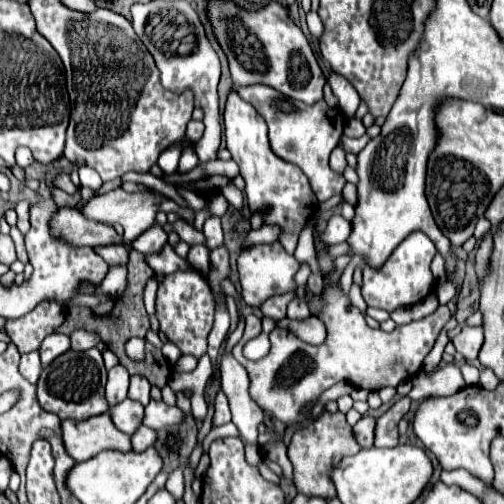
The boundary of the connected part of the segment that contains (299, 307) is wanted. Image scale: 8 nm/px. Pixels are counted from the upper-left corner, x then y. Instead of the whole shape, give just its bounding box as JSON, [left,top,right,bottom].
[287,298,311,320]

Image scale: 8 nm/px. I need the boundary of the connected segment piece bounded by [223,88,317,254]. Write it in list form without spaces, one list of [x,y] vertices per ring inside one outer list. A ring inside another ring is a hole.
[[[235,88],[227,96],[223,118],[225,118],[227,150],[231,152],[233,160],[239,164],[241,176],[245,180],[245,196],[247,196],[249,210],[255,212],[255,210],[269,208],[265,222],[281,226],[283,234],[281,234],[279,242],[283,244],[283,248],[289,254],[293,254],[299,232],[303,230],[305,222],[317,210],[317,198],[309,186],[307,176],[295,164],[289,164],[273,154],[273,150],[269,148],[267,124],[265,124],[263,116],[257,114],[249,102],[243,102]]]

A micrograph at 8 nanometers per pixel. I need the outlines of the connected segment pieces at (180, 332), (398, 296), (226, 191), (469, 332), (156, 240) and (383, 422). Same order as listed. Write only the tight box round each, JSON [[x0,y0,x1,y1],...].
[[157,270,214,358],[361,232,437,312],[221,184,245,214],[451,326,483,362],[131,224,167,254],[375,398,411,448]]

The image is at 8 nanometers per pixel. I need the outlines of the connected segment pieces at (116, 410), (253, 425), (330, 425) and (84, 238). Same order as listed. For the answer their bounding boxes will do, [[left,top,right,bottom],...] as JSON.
[[109,398,145,434],[219,352,265,444],[289,412,363,500],[51,208,123,246]]

